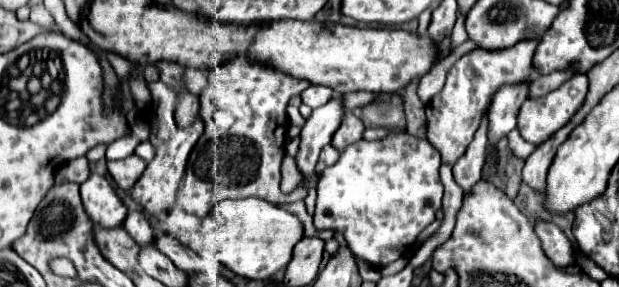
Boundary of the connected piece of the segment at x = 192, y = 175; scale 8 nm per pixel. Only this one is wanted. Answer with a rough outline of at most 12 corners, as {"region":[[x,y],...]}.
{"region":[[240,54],[206,68],[206,130],[176,204],[280,190],[288,100],[310,86]]}

